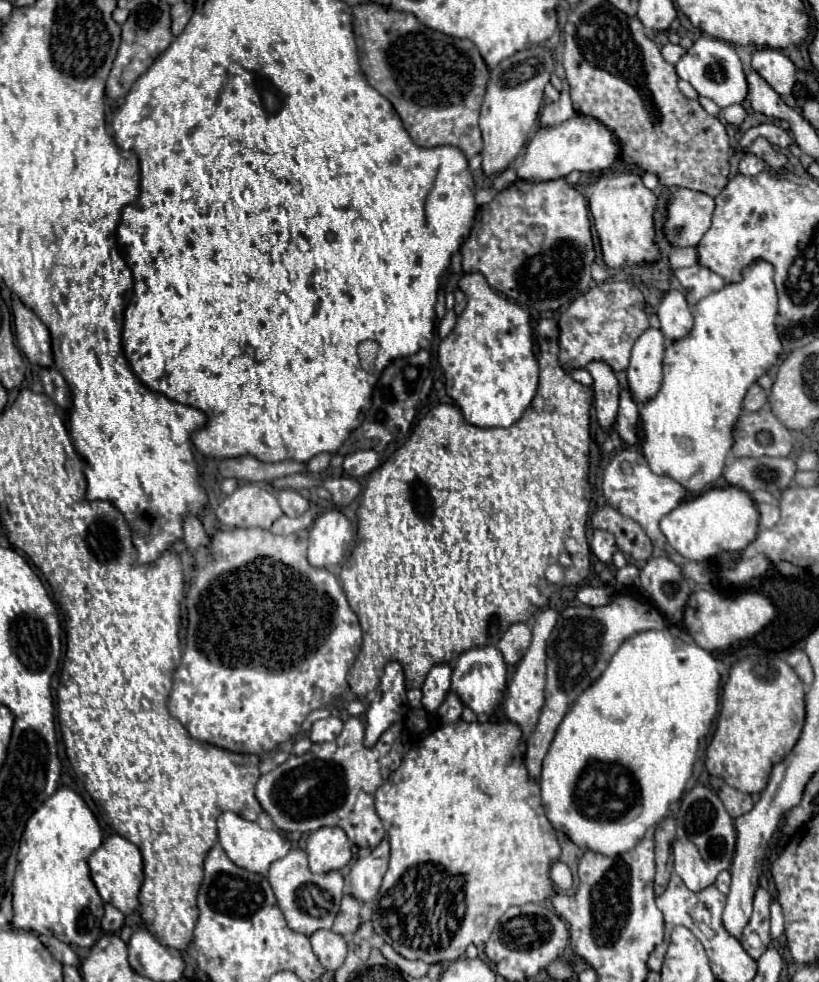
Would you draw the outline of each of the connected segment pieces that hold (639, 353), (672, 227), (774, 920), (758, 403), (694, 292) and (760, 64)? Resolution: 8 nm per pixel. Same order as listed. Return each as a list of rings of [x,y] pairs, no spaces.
[[[647,328],[631,350],[631,362],[627,368],[627,382],[637,402],[647,402],[661,386],[661,360],[665,350],[665,336],[657,328]]]
[[[677,188],[667,202],[663,234],[673,248],[697,246],[711,226],[715,202],[711,196],[687,188]]]
[[[777,900],[771,902],[771,936],[779,938],[783,934],[783,912]]]
[[[753,384],[743,400],[743,408],[749,412],[757,412],[759,408],[763,408],[767,404],[767,394],[759,384]]]
[[[699,262],[689,268],[675,270],[675,276],[679,278],[681,286],[687,290],[687,302],[691,306],[695,306],[695,302],[705,298],[707,294],[721,290],[725,286],[725,280],[721,276],[717,276],[715,272],[711,272],[709,268],[705,268]]]
[[[771,48],[757,50],[753,54],[751,68],[757,70],[777,94],[781,96],[791,94],[795,86],[797,68],[781,50],[771,50]]]

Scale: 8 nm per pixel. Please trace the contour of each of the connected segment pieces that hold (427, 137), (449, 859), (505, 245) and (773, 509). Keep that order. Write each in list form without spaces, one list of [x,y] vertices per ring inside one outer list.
[[[359,4],[353,8],[353,18],[361,70],[365,72],[369,84],[393,104],[411,140],[423,148],[451,144],[461,148],[467,158],[479,154],[483,142],[477,118],[485,86],[489,82],[489,68],[475,44],[471,40],[461,40],[435,32],[421,24],[413,14],[395,12],[391,8],[383,8],[381,4]]]
[[[457,720],[453,724],[443,724],[427,738],[423,738],[417,746],[413,746],[403,756],[401,766],[375,792],[375,810],[389,834],[391,860],[389,860],[387,874],[383,876],[381,890],[373,900],[373,928],[395,952],[405,956],[407,960],[423,960],[427,964],[453,962],[465,954],[465,948],[469,944],[475,946],[485,944],[487,938],[491,936],[491,930],[495,928],[495,922],[505,914],[507,908],[527,904],[527,902],[543,902],[555,894],[553,882],[549,878],[549,868],[551,862],[559,858],[561,848],[557,842],[557,830],[551,826],[541,806],[539,782],[529,776],[529,770],[525,766],[525,752],[527,752],[527,744],[523,740],[521,726],[511,720],[499,720],[499,722]]]
[[[517,178],[489,204],[477,210],[471,234],[461,246],[461,256],[463,272],[481,272],[491,288],[519,302],[521,306],[537,312],[559,310],[561,306],[571,304],[593,282],[591,266],[595,262],[595,246],[591,238],[591,220],[585,196],[573,184],[569,184],[567,178],[547,182],[527,182]]]
[[[757,504],[759,514],[761,514],[761,526],[771,528],[779,520],[779,508],[773,504]]]

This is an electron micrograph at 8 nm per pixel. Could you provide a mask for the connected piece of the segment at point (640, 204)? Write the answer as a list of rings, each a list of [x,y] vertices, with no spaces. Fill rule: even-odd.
[[[631,172],[605,174],[593,184],[589,196],[589,210],[595,220],[595,228],[601,238],[601,250],[605,266],[617,268],[623,264],[655,262],[659,250],[653,242],[653,210],[657,196],[643,186],[641,178]]]

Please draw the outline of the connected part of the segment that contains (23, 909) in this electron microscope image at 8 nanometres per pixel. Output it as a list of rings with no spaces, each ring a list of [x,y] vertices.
[[[59,788],[51,798],[47,798],[41,808],[33,812],[33,816],[27,820],[23,838],[19,842],[19,854],[17,854],[17,870],[13,880],[13,920],[11,924],[17,930],[35,930],[35,932],[53,932],[55,938],[59,938],[65,944],[75,946],[93,946],[95,940],[101,936],[99,918],[103,916],[103,900],[89,876],[87,860],[89,856],[101,846],[101,828],[97,824],[97,818],[87,808],[83,798],[73,792],[71,788]]]

